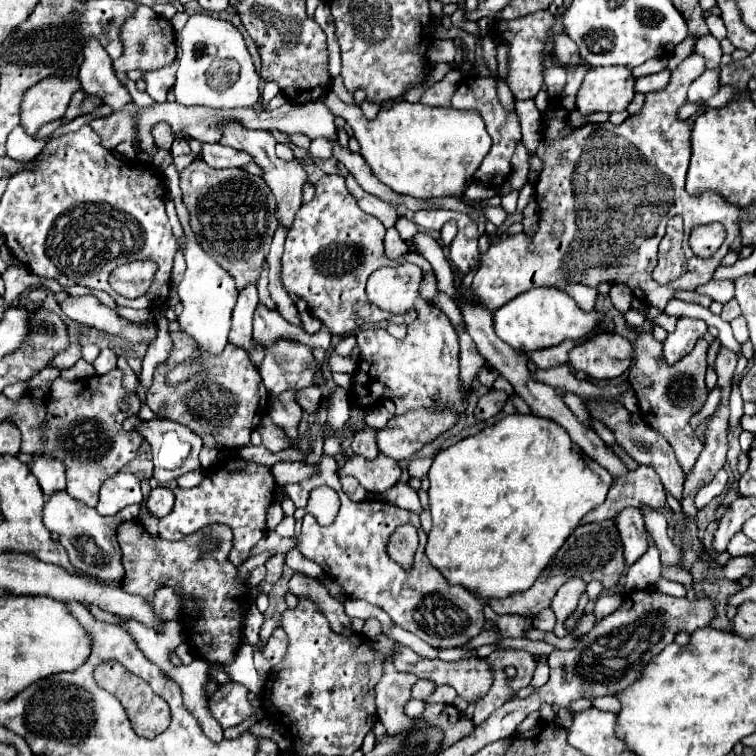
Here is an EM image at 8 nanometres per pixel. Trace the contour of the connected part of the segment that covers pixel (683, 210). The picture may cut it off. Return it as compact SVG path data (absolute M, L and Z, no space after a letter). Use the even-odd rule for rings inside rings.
M697 54L687 56L671 72L669 84L661 92L647 94L641 112L629 116L619 126L605 122L605 124L587 124L579 130L569 130L567 126L569 112L559 102L553 102L543 112L545 130L543 130L543 142L537 148L537 156L543 158L545 168L539 174L539 180L535 184L537 204L539 204L539 226L533 238L525 236L525 232L519 232L513 234L511 238L501 240L495 246L489 246L489 250L481 254L481 268L477 270L471 288L475 288L475 294L485 308L495 312L501 306L505 306L509 300L513 300L515 296L531 288L557 286L565 290L565 284L569 284L569 280L577 280L581 284L589 284L595 288L601 282L623 282L633 290L635 298L647 302L649 306L655 306L657 310L663 310L667 302L673 298L675 290L695 290L699 284L711 280L721 258L727 254L729 244L739 236L741 208L731 206L727 200L721 200L721 196L713 192L705 192L699 198L685 192L685 174L691 158L691 122L679 120L677 112L687 102L689 84L697 76L701 76L701 72L705 72L705 58ZM675 214L683 216L685 238L689 238L691 228L695 228L697 224L721 222L727 232L727 242L723 242L723 246L711 258L699 258L689 250L689 244L685 240L689 270L683 276L679 276L679 280L661 286L655 280L651 280L651 272L655 266L657 246L663 238L665 224ZM529 244L533 244L533 252L527 250Z

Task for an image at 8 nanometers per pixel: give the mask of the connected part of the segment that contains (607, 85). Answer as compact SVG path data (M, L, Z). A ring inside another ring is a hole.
M609 66L589 68L577 92L577 110L581 114L593 112L623 112L633 100L631 68Z

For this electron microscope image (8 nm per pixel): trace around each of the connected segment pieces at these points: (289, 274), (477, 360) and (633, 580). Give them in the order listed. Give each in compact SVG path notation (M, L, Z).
M327 175L317 180L315 196L309 204L303 204L295 216L293 228L287 234L285 250L281 256L281 282L287 292L303 298L311 314L331 328L333 336L345 336L363 324L377 322L397 322L411 324L415 312L392 314L375 307L367 308L369 300L365 294L365 282L369 274L381 266L399 266L413 262L423 270L423 280L419 286L419 296L433 302L437 290L437 280L431 264L417 252L407 252L399 260L389 260L383 252L385 228L373 216L361 212L355 198L345 188L345 180L339 175Z
M459 326L455 330L459 334L459 346L461 346L461 352L459 352L459 358L461 358L461 380L469 388L471 386L471 380L475 380L475 374L485 364L485 360L477 352L477 348L475 348L471 336L467 334L467 330L463 326Z
M653 544L647 552L629 568L625 590L645 590L653 586L661 578L661 562L659 562L659 548Z

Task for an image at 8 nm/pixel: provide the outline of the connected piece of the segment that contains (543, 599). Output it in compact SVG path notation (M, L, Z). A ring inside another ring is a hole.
M603 520L603 522L597 522L597 524L585 524L585 526L575 528L575 532L565 540L565 544L555 554L555 564L549 570L545 570L529 590L517 592L517 594L501 598L501 600L491 600L489 606L497 616L501 616L501 614L521 614L521 616L531 614L531 616L537 616L539 610L549 608L555 592L569 578L581 578L583 582L601 580L605 588L615 588L623 568L625 568L623 544L621 544L621 538L619 538L619 532L617 532L613 520Z

